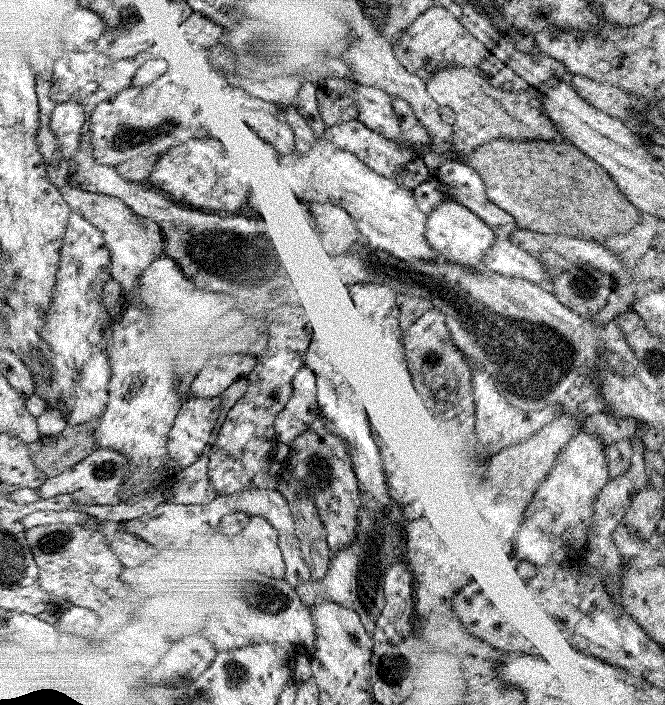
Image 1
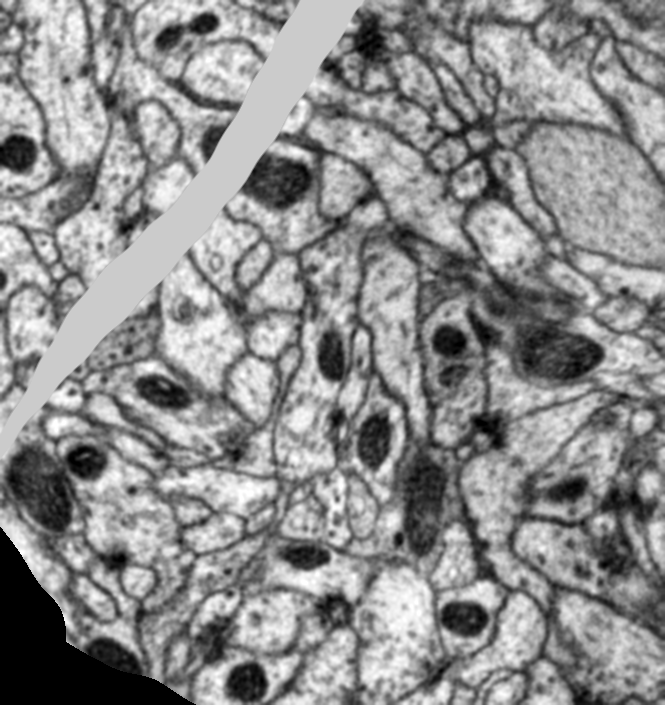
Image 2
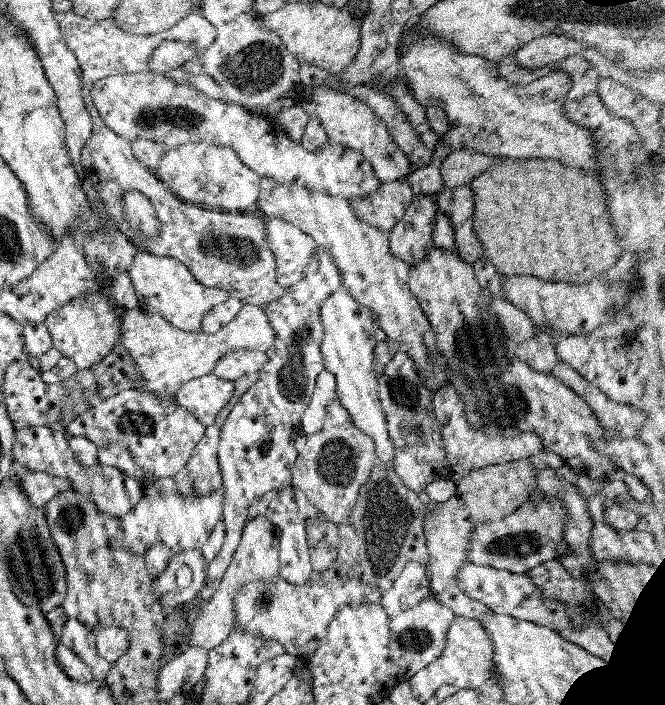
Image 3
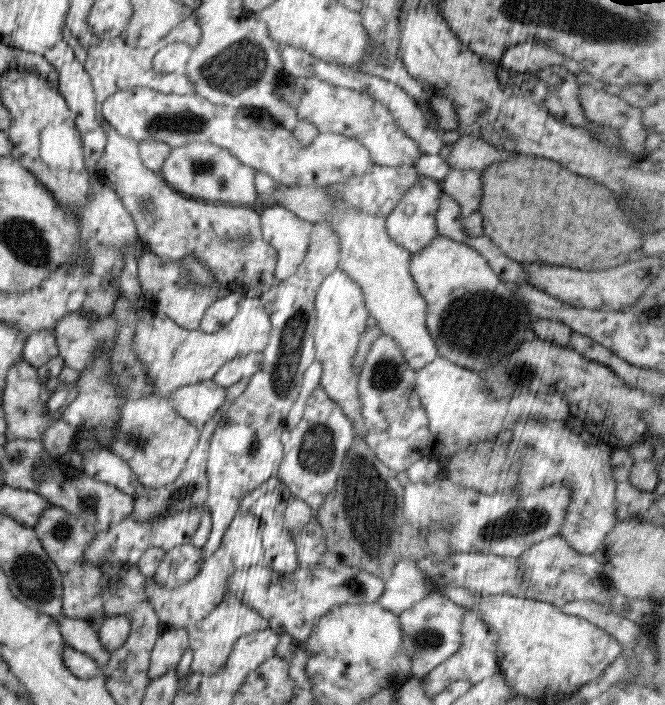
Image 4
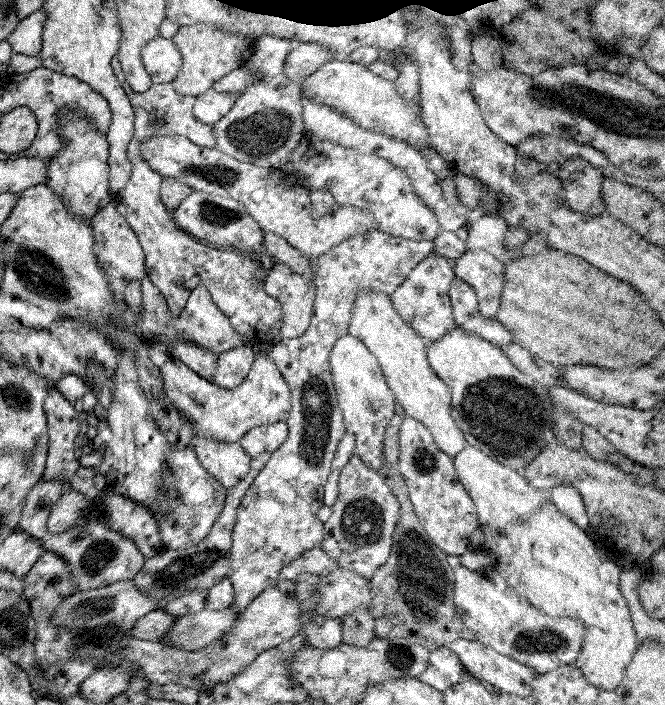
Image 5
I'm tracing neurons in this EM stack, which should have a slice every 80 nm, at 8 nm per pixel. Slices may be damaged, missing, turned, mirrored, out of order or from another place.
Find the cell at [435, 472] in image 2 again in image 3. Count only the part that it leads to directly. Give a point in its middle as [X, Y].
[385, 530]

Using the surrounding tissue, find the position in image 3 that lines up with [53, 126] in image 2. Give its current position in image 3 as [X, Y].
[29, 200]

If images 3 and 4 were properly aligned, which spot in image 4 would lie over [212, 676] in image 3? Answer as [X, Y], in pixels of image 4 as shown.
[195, 654]

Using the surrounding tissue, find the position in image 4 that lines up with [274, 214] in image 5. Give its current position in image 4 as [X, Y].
[261, 155]

